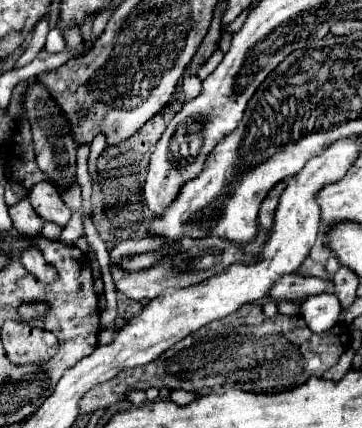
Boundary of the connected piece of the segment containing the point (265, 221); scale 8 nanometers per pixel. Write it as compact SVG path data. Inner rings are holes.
M281 181L279 185L275 185L275 187L271 189L271 193L267 193L267 197L263 199L263 205L261 205L261 209L259 209L259 225L261 225L265 231L271 229L275 205L277 205L277 201L279 201L279 195L281 195L281 191L283 191L283 185L285 185L285 181Z

